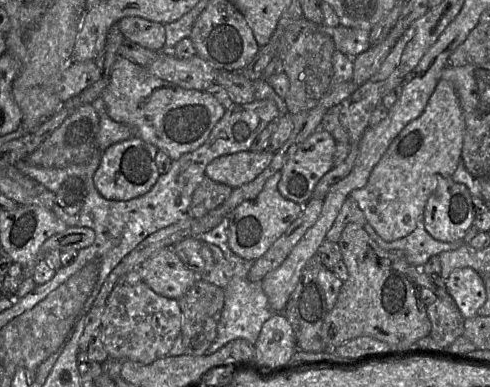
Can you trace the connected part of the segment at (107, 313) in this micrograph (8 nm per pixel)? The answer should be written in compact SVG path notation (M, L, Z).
M144 281L135 285L124 283L115 288L106 301L101 323L102 340L109 358L142 364L169 355L181 328L178 300L155 293Z

